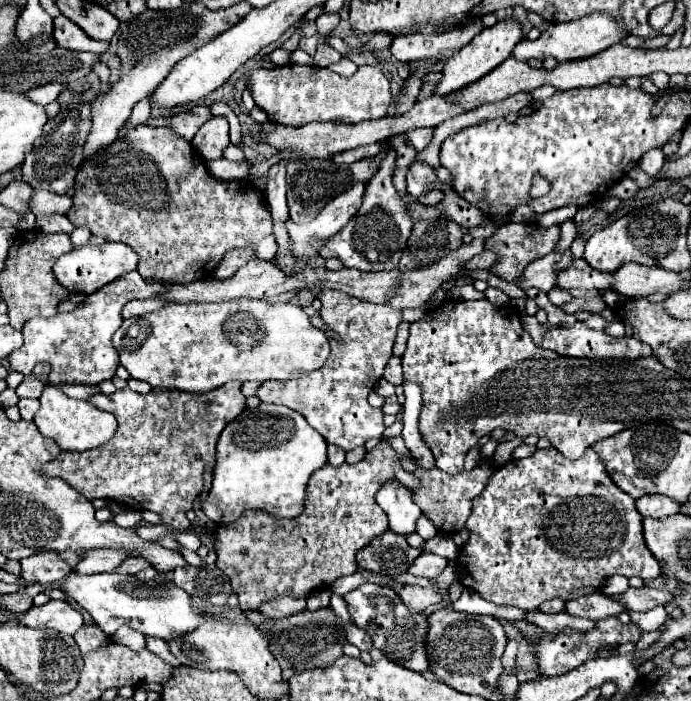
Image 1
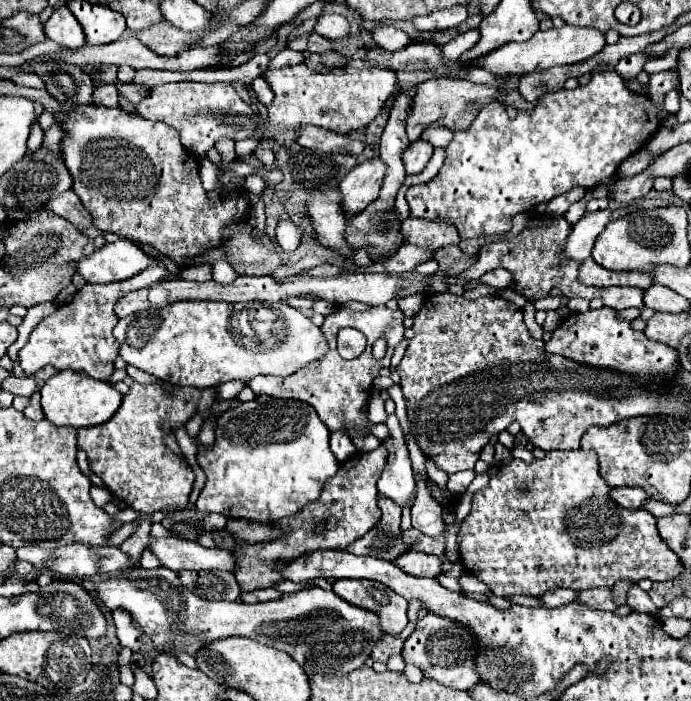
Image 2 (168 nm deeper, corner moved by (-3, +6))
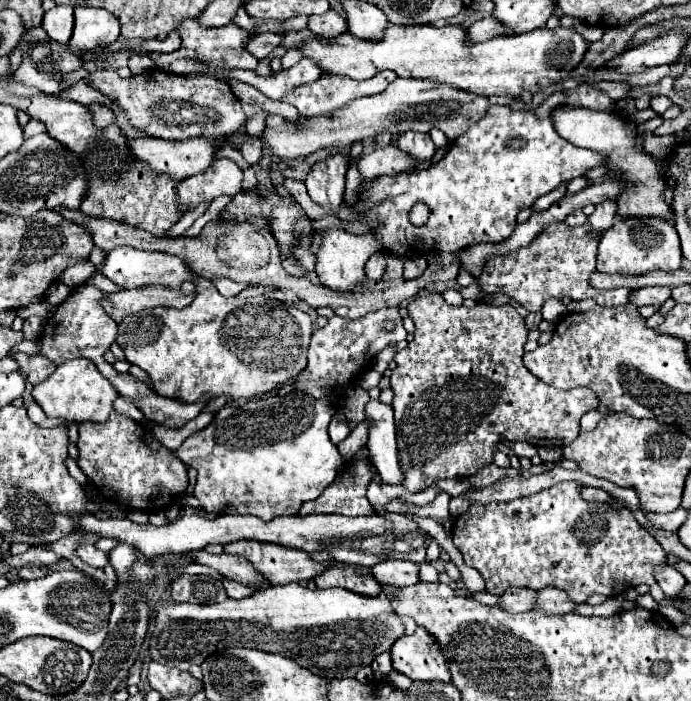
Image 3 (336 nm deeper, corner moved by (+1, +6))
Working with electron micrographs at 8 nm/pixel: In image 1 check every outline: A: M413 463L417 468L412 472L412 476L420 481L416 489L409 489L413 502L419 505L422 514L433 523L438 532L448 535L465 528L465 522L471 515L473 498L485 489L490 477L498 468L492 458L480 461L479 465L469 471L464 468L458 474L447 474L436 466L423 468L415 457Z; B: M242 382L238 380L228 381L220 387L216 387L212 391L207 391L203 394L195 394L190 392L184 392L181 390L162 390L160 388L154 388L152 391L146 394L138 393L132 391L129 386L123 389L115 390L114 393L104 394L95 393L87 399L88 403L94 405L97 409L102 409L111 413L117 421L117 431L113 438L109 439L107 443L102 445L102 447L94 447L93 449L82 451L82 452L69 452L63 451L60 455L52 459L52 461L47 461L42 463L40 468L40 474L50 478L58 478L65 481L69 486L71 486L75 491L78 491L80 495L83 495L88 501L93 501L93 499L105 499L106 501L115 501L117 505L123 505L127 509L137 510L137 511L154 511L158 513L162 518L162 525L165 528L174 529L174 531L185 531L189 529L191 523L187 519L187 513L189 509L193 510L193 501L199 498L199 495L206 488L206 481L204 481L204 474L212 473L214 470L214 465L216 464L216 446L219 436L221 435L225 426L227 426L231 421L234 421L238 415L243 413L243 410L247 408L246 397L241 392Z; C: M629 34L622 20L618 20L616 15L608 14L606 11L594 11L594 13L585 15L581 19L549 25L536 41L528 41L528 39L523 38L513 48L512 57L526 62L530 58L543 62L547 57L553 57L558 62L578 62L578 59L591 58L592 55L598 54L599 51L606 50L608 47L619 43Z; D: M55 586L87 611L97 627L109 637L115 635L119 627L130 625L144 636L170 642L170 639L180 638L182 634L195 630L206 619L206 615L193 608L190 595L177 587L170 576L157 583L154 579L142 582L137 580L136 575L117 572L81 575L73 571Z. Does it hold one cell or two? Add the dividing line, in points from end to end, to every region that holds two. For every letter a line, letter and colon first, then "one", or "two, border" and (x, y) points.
A: one
B: one
C: one
D: one

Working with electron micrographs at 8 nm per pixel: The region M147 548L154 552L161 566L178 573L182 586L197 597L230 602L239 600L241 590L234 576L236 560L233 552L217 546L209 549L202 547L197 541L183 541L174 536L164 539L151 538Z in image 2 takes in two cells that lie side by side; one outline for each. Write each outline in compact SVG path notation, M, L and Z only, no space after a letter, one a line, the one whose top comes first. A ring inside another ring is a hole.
M171 536L166 538L151 538L148 542L147 548L154 552L154 555L159 560L159 564L166 567L175 573L179 573L183 570L195 570L195 571L229 571L235 570L235 555L233 552L227 551L227 549L221 549L217 546L212 549L208 547L202 547L197 541L183 541L177 537Z
M183 570L178 573L182 586L201 599L236 601L240 597L240 585L229 571Z

